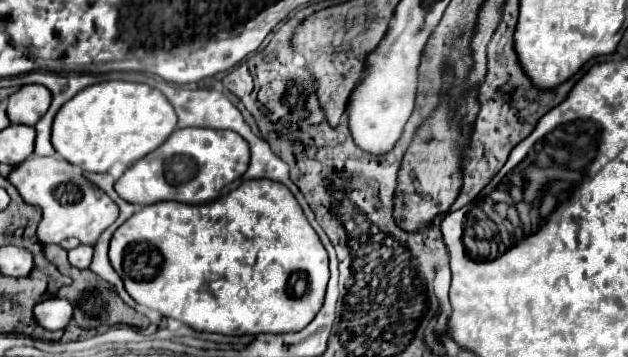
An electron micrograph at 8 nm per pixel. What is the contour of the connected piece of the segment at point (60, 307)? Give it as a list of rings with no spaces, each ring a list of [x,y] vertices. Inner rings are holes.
[[[50,298],[34,306],[34,318],[46,330],[62,330],[72,318],[72,306],[64,298]]]

